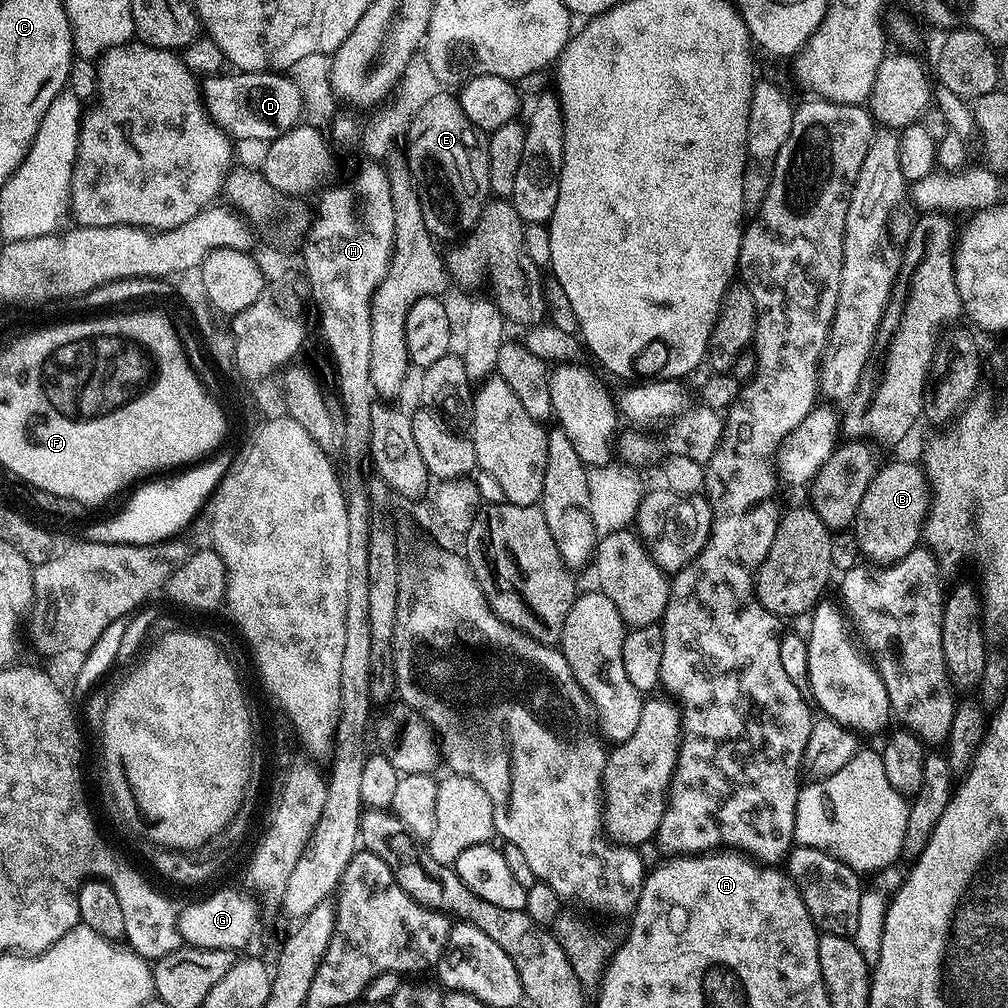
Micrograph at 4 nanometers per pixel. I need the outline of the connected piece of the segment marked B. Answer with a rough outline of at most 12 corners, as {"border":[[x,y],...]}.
{"border":[[881,463],[854,537],[876,566],[921,543],[930,485],[919,463]]}

